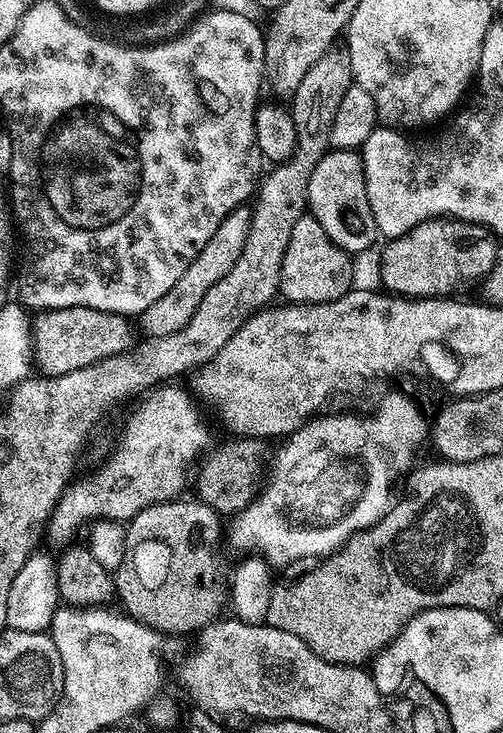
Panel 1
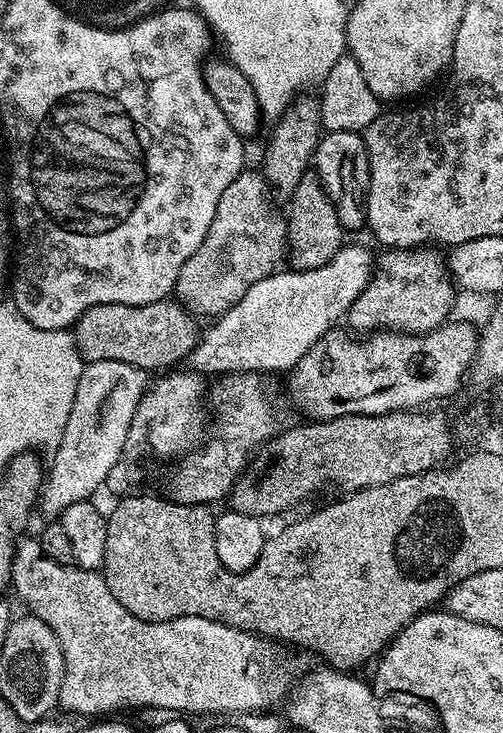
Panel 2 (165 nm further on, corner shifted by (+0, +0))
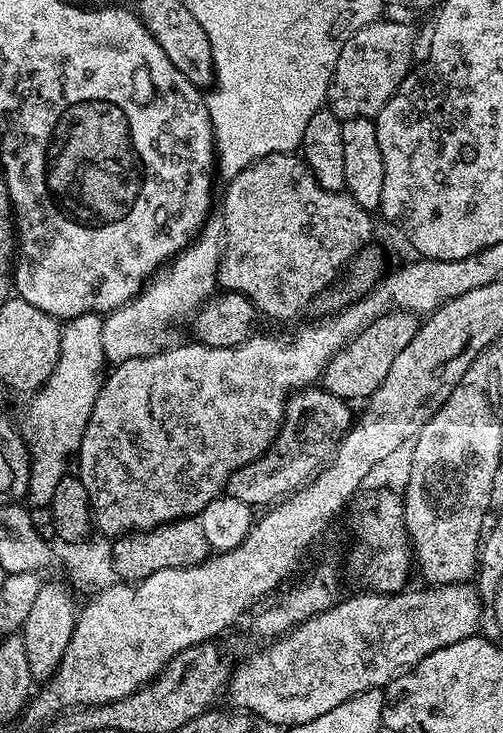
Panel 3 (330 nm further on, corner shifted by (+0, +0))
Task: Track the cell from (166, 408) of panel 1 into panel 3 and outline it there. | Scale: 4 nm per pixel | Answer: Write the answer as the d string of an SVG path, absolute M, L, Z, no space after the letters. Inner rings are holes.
M309 386L293 391L284 405L284 422L272 445L254 462L228 475L226 494L253 506L272 506L297 488L303 488L328 463L336 447L352 426L353 405L330 394L323 386Z

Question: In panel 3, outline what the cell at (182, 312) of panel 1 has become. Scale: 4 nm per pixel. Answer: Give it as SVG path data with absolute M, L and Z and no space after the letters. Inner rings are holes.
M291 151L275 152L269 156L263 156L261 160L255 160L246 170L242 170L237 176L231 177L227 181L228 189L224 192L224 248L218 252L218 267L216 270L216 279L221 289L229 292L237 292L246 298L256 308L257 313L270 316L274 320L292 320L312 299L320 298L337 283L338 277L351 265L352 261L369 245L372 241L372 219L373 213L367 212L354 198L348 195L347 191L331 192L322 186L314 178L314 174L308 169L308 163L299 155Z

